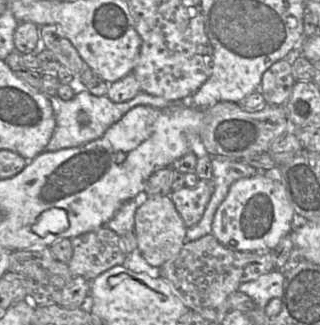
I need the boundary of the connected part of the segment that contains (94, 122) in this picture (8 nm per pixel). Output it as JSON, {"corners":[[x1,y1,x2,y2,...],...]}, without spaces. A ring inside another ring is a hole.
{"corners":[[77,89,74,97,69,101,62,100,58,95,49,98,56,120,53,135,47,144,46,151,57,151,64,148,81,146,89,141,100,138,106,130,116,123,131,108,137,105,145,105,153,108,163,109,176,104,189,104,189,100,184,102,170,102,162,97,147,94,142,90,132,99,114,103,107,95,94,96,85,89],[81,120,88,120,88,124,81,124]]}

